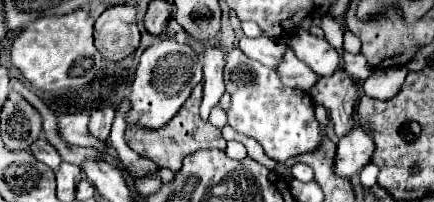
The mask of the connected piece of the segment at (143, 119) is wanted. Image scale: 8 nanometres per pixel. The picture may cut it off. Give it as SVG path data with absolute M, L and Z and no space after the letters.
M155 40L139 58L139 66L135 70L135 80L131 84L131 112L127 114L127 122L143 124L147 128L161 128L175 114L177 108L189 98L193 86L197 86L203 78L201 62L195 50L189 44L179 44L177 40Z

